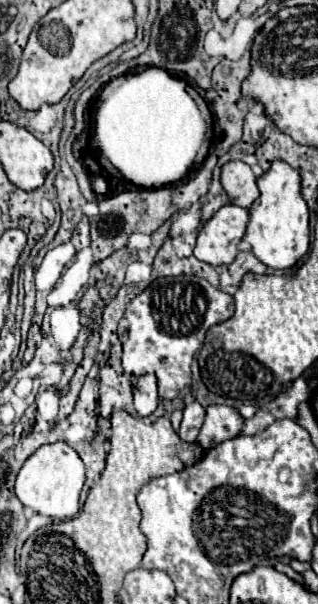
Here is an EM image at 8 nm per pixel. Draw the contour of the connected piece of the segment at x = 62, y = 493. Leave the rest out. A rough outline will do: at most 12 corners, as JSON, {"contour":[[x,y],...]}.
{"contour":[[44,445],[20,469],[16,497],[60,521],[80,509],[84,463]]}

